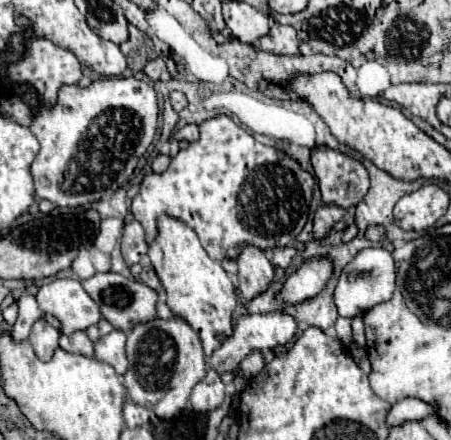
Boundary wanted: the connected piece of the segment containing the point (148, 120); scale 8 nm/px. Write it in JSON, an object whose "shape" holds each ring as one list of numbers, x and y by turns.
{"shape":[[135,76,95,80,87,88,63,86,59,90,57,104,53,108,39,108,33,118,33,126,29,126,41,144,41,150,31,164,35,194,55,206,85,206,113,196,115,190,129,180,137,162,151,146,157,132,157,118,159,104,155,88]]}

